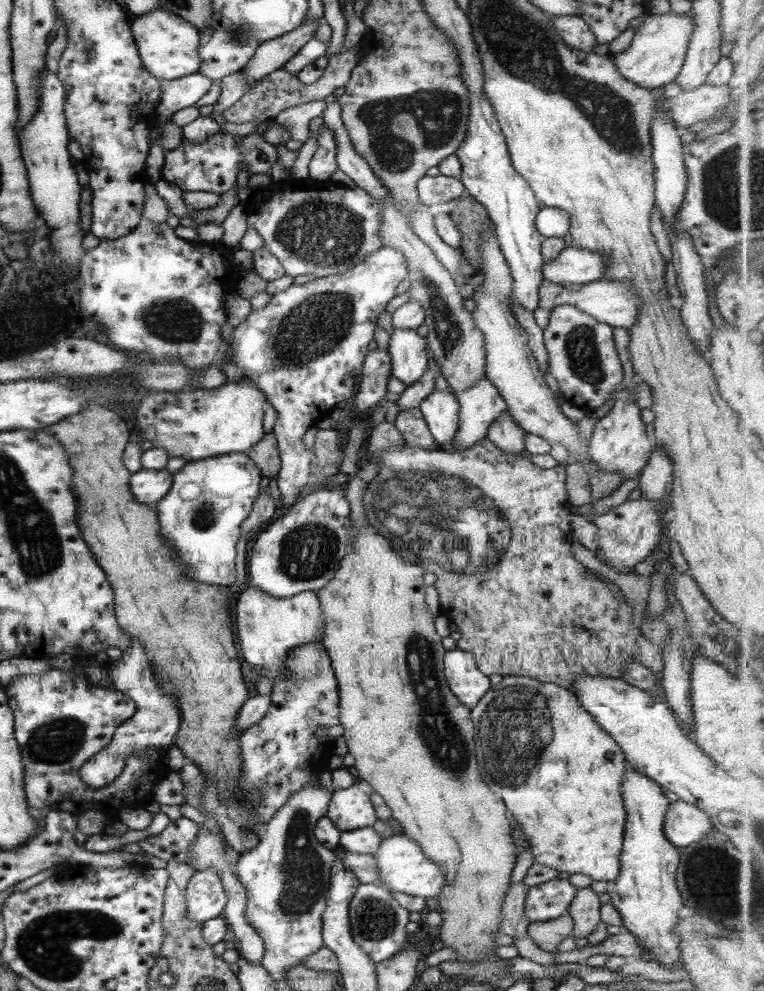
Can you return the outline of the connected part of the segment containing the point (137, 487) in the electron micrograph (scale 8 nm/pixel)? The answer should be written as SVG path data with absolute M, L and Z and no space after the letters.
M167 469L137 470L131 474L129 485L134 498L144 504L156 504L168 494L173 481L173 474Z

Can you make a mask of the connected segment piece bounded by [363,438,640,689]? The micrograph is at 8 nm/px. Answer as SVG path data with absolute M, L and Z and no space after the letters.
M483 438L476 446L463 450L462 452L450 452L444 447L434 449L423 449L410 447L406 444L395 446L389 450L378 452L382 458L378 475L367 484L364 494L363 506L368 523L373 524L379 533L391 538L393 550L398 552L402 558L420 566L425 573L432 573L437 580L434 587L440 598L440 615L447 617L454 623L462 637L456 641L457 648L471 652L475 656L478 668L490 676L500 674L503 676L527 676L540 682L551 682L570 689L579 676L607 676L608 678L620 678L625 675L625 662L636 656L638 645L638 628L632 620L630 604L626 604L626 598L622 596L620 588L611 581L598 577L590 577L585 568L572 553L573 537L571 536L570 504L565 487L566 471L562 464L546 470L535 465L526 450L522 453L510 454L504 452L491 440Z

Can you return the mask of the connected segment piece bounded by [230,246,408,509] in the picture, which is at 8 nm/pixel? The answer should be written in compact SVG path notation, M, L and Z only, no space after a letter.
M382 246L367 254L362 262L343 272L318 277L306 283L292 284L284 291L271 296L270 302L258 310L251 310L240 326L232 333L232 358L235 364L262 389L267 402L274 406L278 417L273 427L277 438L280 470L276 486L280 490L279 509L295 503L308 482L312 482L311 467L315 454L302 442L306 430L326 417L338 402L350 402L359 384L360 371L368 355L370 342L375 338L378 317L386 305L396 296L396 288L408 276L405 256L396 247Z

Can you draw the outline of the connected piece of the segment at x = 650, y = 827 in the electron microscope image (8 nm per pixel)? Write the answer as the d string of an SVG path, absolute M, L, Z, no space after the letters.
M629 764L625 770L625 779L622 783L622 796L624 808L626 811L626 822L624 831L624 842L622 852L620 853L620 872L618 878L612 882L610 895L610 903L615 906L619 912L623 926L629 930L640 944L645 948L644 959L654 959L664 966L675 966L681 962L680 943L682 938L675 935L677 927L678 910L684 906L684 894L678 892L676 888L676 870L678 870L678 862L680 862L680 854L678 847L672 845L666 837L664 837L663 820L665 812L668 808L668 799L664 795L662 786L656 784L653 780L647 778L643 774L636 772Z

